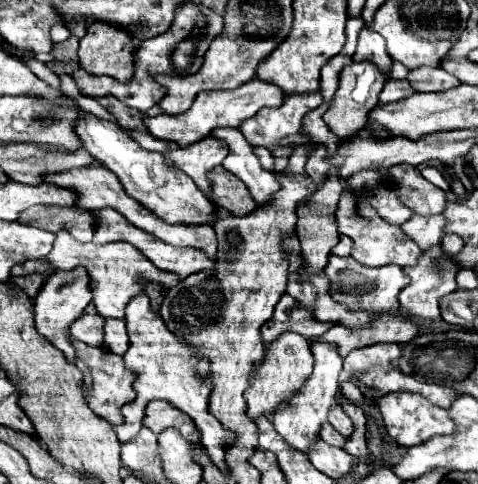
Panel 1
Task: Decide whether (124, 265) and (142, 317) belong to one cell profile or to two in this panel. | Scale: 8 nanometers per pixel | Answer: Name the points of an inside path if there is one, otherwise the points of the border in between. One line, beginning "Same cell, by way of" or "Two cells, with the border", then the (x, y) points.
Two cells, with the border (125, 320), (125, 310), (128, 306), (128, 303), (134, 297), (143, 294)

